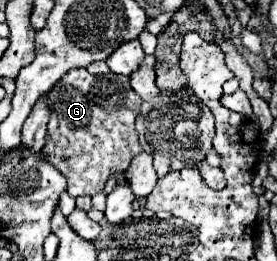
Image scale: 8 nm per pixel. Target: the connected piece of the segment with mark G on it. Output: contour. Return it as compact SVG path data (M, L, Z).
M85 68L69 70L61 78L61 82L53 86L49 94L49 108L51 108L51 118L47 124L47 142L43 146L45 158L67 178L67 192L73 198L95 196L105 188L111 176L125 172L131 160L143 152L135 130L135 118L139 116L141 110L141 98L133 92L129 76L119 76L113 72L95 76Z

